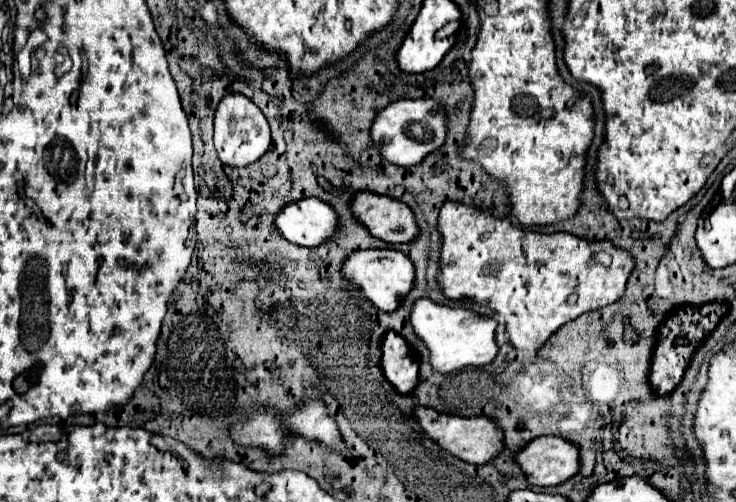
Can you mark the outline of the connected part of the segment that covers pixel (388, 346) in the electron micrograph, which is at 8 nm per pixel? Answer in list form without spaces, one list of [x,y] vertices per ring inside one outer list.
[[[386,332],[382,342],[382,370],[400,394],[410,394],[418,386],[418,366],[410,344],[396,332]]]

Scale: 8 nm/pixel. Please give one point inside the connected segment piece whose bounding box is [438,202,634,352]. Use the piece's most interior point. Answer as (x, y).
(534, 283)

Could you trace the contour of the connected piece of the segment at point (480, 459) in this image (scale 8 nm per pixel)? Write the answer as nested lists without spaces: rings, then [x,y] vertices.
[[[416,408],[416,418],[418,424],[422,426],[422,430],[436,440],[436,444],[450,452],[452,456],[470,462],[470,464],[486,464],[492,462],[502,450],[504,450],[504,432],[500,430],[498,424],[494,424],[494,420],[490,420],[488,416],[470,416],[470,418],[462,418],[462,416],[454,416],[454,414],[440,414],[434,408]]]

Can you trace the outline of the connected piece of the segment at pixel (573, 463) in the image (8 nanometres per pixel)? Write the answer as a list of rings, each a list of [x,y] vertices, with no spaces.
[[[538,436],[516,454],[534,486],[558,486],[578,474],[580,448],[562,436]]]

